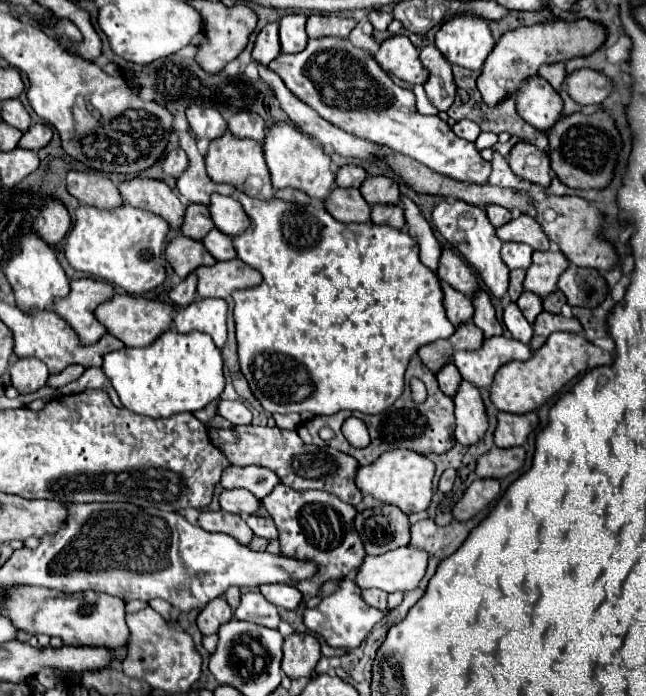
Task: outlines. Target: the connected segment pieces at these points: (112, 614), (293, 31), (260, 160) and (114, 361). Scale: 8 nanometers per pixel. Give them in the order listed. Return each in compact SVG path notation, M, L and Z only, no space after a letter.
M21 588L13 590L5 602L5 612L15 626L31 634L47 634L63 640L65 646L93 646L117 650L129 642L129 626L125 622L125 602L99 594L99 592L81 592L73 596L57 594L47 588Z
M287 14L279 20L279 42L283 54L301 52L307 46L305 20L305 14Z
M227 132L223 138L217 138L209 144L205 164L207 164L207 174L213 182L231 184L235 190L239 190L239 192L243 192L251 198L259 198L263 202L267 202L275 196L275 188L273 188L273 182L271 182L271 172L267 168L261 142L241 140L241 138L235 138L231 132Z
M169 330L147 348L123 348L107 354L103 358L101 370L117 390L121 404L131 412L149 418L171 418L181 412L203 410L225 390L223 358L207 334L179 334L177 330Z

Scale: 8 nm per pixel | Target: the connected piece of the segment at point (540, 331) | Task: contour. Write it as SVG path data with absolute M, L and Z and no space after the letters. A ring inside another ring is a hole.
M541 312L539 318L535 320L533 324L533 330L535 330L535 338L531 340L531 348L533 350L539 350L547 338L553 334L553 332L575 332L575 334L581 334L583 332L583 326L581 322L573 316L573 318L565 318L563 314L551 314L551 312Z

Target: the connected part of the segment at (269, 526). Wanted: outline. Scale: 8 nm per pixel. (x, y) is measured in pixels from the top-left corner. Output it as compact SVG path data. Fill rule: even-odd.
M249 516L247 518L247 524L251 526L251 530L257 534L257 536L263 536L263 538L267 538L267 540L271 540L271 538L277 538L277 528L275 528L275 524L273 524L273 520L271 518L261 518L261 516Z

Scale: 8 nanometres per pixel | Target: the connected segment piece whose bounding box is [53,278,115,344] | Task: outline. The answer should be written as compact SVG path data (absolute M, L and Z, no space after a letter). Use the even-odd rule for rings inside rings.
M79 278L71 280L69 296L55 302L53 310L77 330L81 344L93 344L107 332L107 328L95 318L95 308L113 296L115 290L111 284L93 278Z

